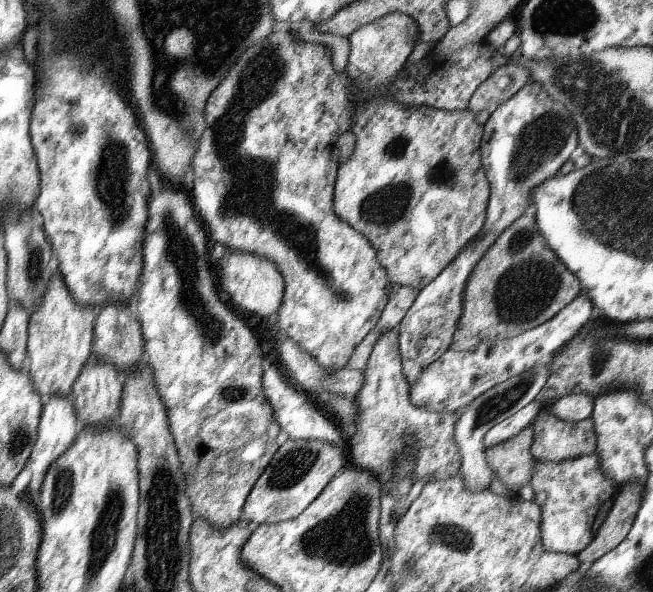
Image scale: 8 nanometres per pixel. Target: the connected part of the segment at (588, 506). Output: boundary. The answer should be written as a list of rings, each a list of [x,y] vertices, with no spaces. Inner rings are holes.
[[[595,453],[589,454],[589,456],[571,458],[571,460],[563,460],[563,462],[557,462],[557,464],[553,464],[553,462],[534,462],[529,483],[534,490],[535,501],[542,505],[539,528],[543,550],[574,556],[593,540],[617,493],[613,480],[603,476],[603,472],[599,470],[599,458]]]

